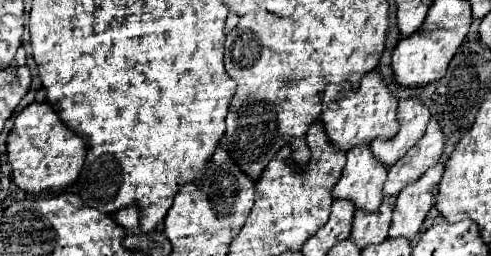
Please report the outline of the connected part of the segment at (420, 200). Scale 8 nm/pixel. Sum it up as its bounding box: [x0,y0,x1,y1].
[389,164,445,238]

